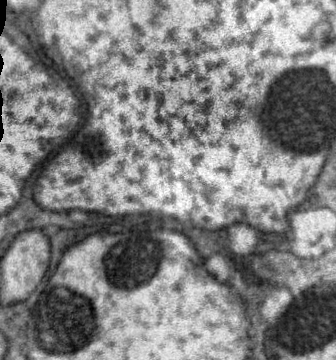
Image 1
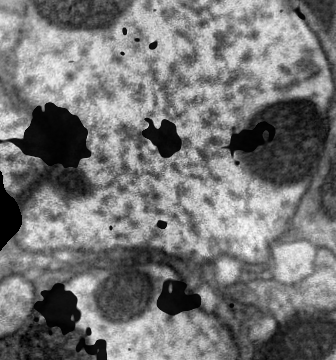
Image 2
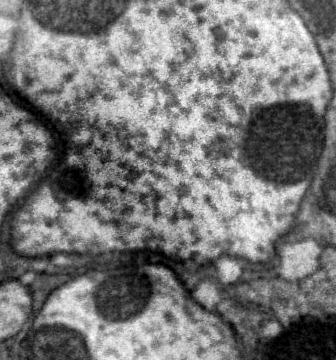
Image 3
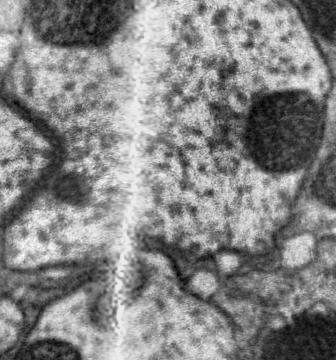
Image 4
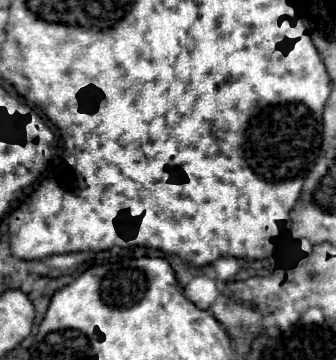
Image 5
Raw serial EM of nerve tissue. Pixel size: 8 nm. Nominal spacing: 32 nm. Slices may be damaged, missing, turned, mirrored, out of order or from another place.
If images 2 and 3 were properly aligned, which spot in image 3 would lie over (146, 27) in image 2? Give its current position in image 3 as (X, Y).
(143, 31)

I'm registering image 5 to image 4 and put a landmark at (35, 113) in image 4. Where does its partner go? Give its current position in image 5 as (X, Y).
(33, 100)

